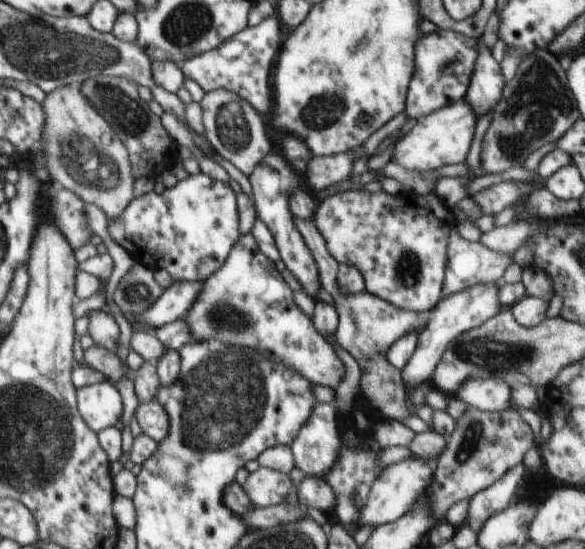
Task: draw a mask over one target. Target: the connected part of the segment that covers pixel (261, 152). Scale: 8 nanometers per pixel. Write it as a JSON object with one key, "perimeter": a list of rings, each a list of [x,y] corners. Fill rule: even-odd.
{"perimeter":[[[230,90],[207,92],[200,105],[203,109],[206,140],[223,159],[249,177],[253,168],[272,150],[262,116],[257,114],[243,98],[235,96],[235,92]]]}

